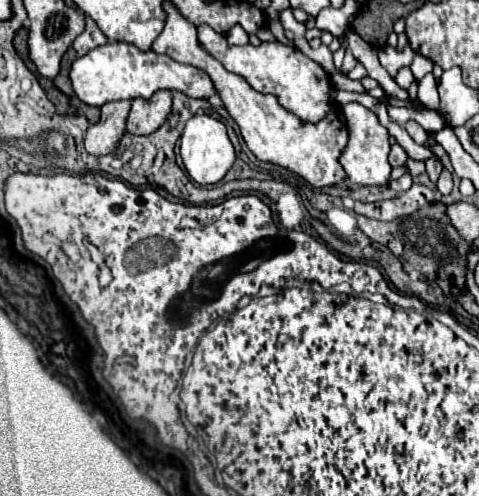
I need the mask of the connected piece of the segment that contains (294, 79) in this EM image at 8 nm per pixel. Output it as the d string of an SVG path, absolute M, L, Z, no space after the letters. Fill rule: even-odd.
M200 24L200 42L202 46L230 72L242 76L254 90L264 94L274 94L278 102L294 112L298 118L306 122L318 122L326 112L330 110L332 102L328 98L330 90L330 76L324 72L320 64L310 60L308 56L302 56L296 48L284 46L282 42L262 42L260 46L230 46L226 38L218 32L214 32L208 24Z

